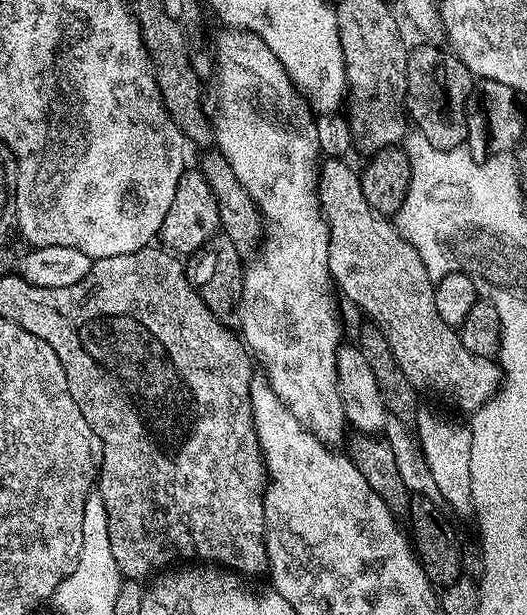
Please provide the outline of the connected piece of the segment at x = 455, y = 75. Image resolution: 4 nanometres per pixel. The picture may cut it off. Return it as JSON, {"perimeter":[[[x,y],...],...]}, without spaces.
{"perimeter":[[[412,46],[408,51],[408,71],[406,84],[408,96],[406,99],[406,114],[409,119],[416,121],[415,129],[430,140],[439,150],[453,150],[456,146],[464,146],[464,137],[468,134],[468,98],[474,94],[474,75],[468,71],[466,64],[455,54],[440,46]]]}

